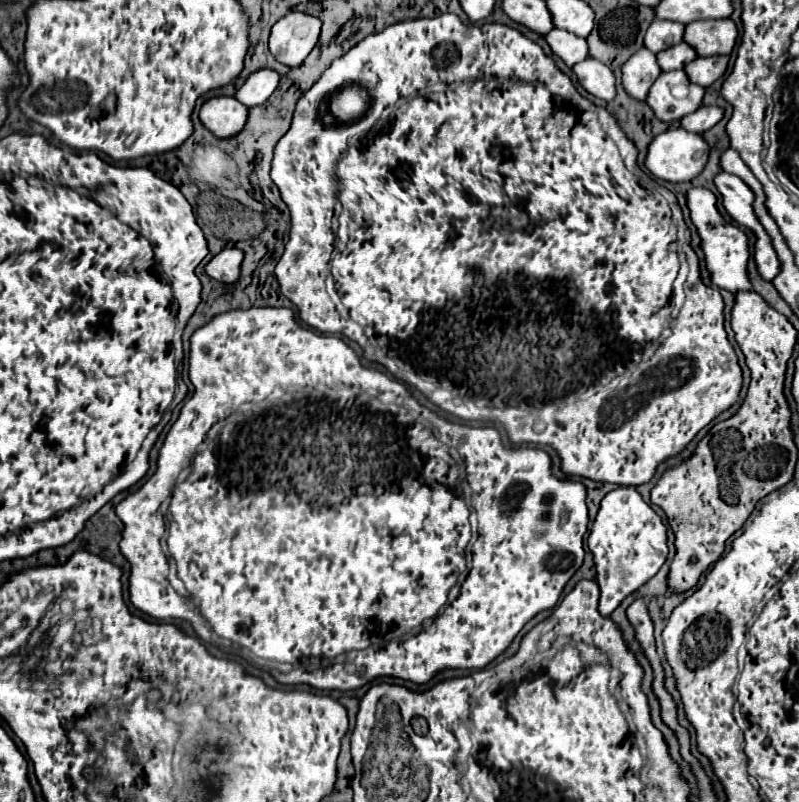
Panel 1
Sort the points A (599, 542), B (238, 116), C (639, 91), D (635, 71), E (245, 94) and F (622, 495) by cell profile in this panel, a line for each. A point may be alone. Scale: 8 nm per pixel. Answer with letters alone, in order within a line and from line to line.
A F
B
C D
E

